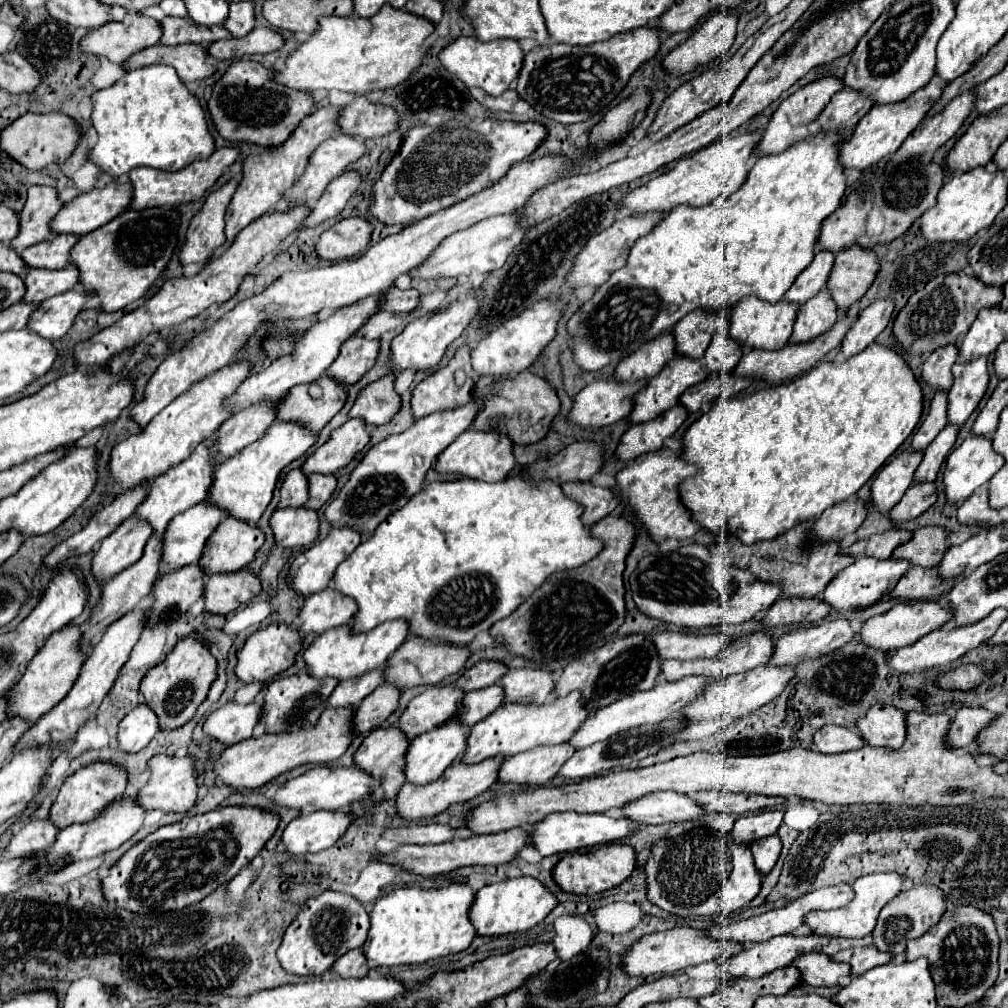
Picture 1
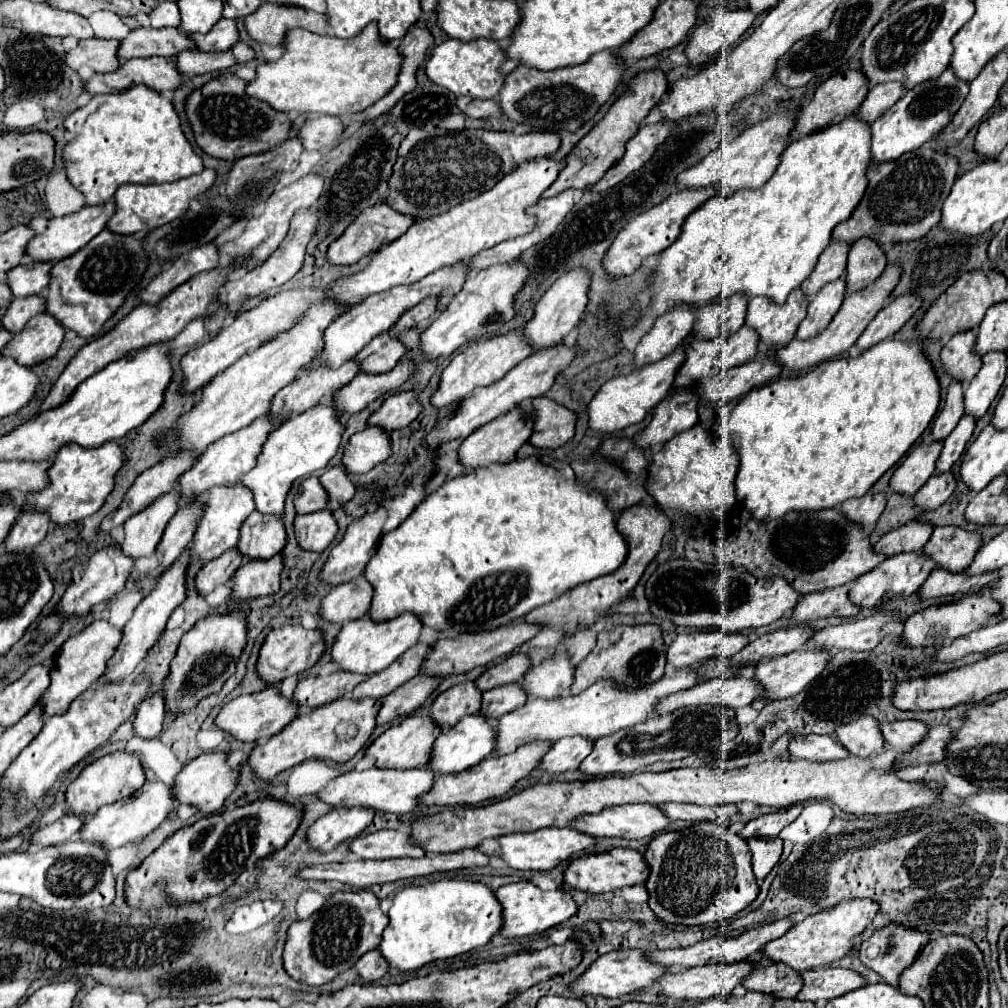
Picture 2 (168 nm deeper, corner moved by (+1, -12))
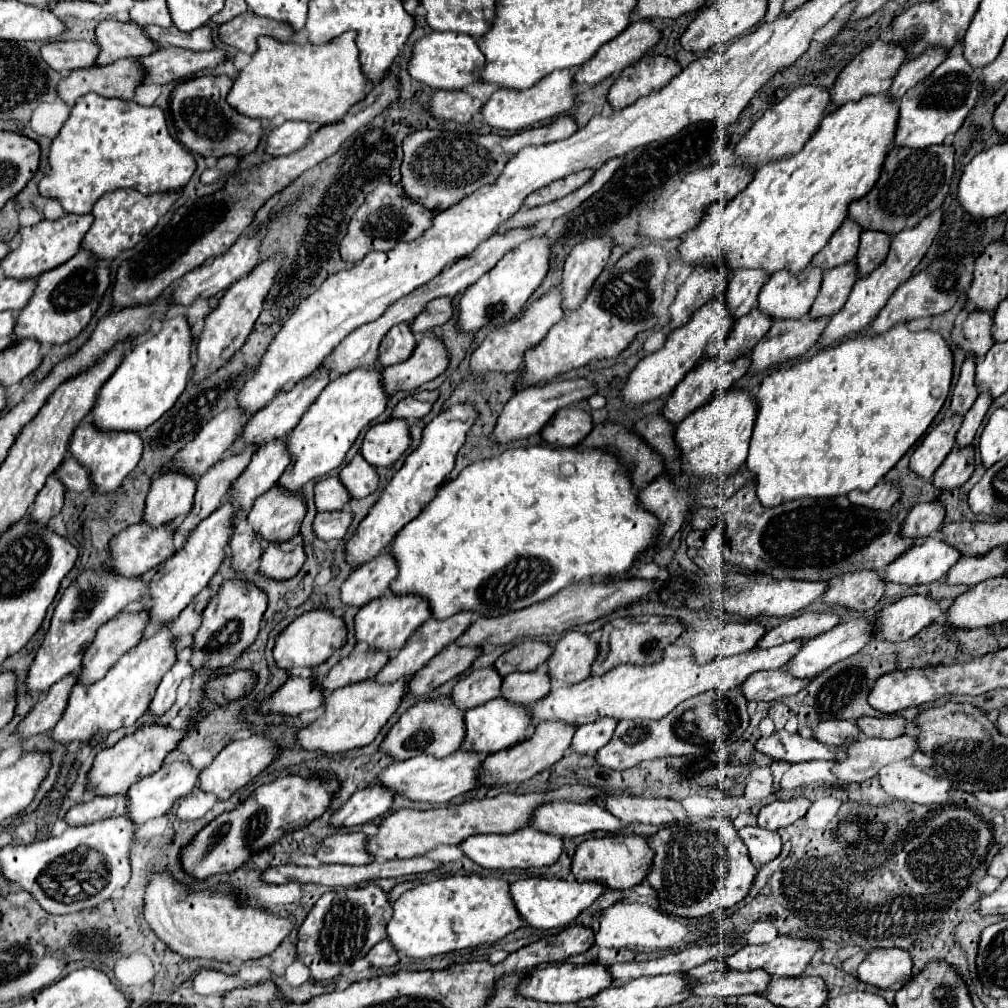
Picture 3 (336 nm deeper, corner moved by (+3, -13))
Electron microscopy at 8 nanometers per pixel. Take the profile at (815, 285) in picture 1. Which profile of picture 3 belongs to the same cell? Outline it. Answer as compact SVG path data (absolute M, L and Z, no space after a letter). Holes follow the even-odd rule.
M846 220L830 238L830 242L812 258L812 266L818 266L822 270L830 270L836 266L842 266L850 260L854 260L856 250L858 250L858 242L860 242L860 232L862 228L852 222Z

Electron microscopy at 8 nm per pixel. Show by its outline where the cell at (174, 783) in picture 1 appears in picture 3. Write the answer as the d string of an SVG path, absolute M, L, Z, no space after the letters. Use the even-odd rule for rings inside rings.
M250 736L240 742L228 744L198 776L198 788L202 792L214 794L218 800L228 800L236 790L248 784L256 774L260 774L278 754L278 748L266 736Z

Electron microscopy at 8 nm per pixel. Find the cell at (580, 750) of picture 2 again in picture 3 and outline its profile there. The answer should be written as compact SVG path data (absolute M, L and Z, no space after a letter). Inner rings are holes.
M604 718L602 722L594 722L590 726L578 726L568 750L576 754L592 754L600 750L604 744L608 744L614 728L616 722L612 718Z

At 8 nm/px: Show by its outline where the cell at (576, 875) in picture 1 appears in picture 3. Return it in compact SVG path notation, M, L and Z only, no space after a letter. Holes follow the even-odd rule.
M606 836L584 840L572 858L572 874L578 882L600 882L608 890L626 890L638 886L650 872L654 852L642 836Z

